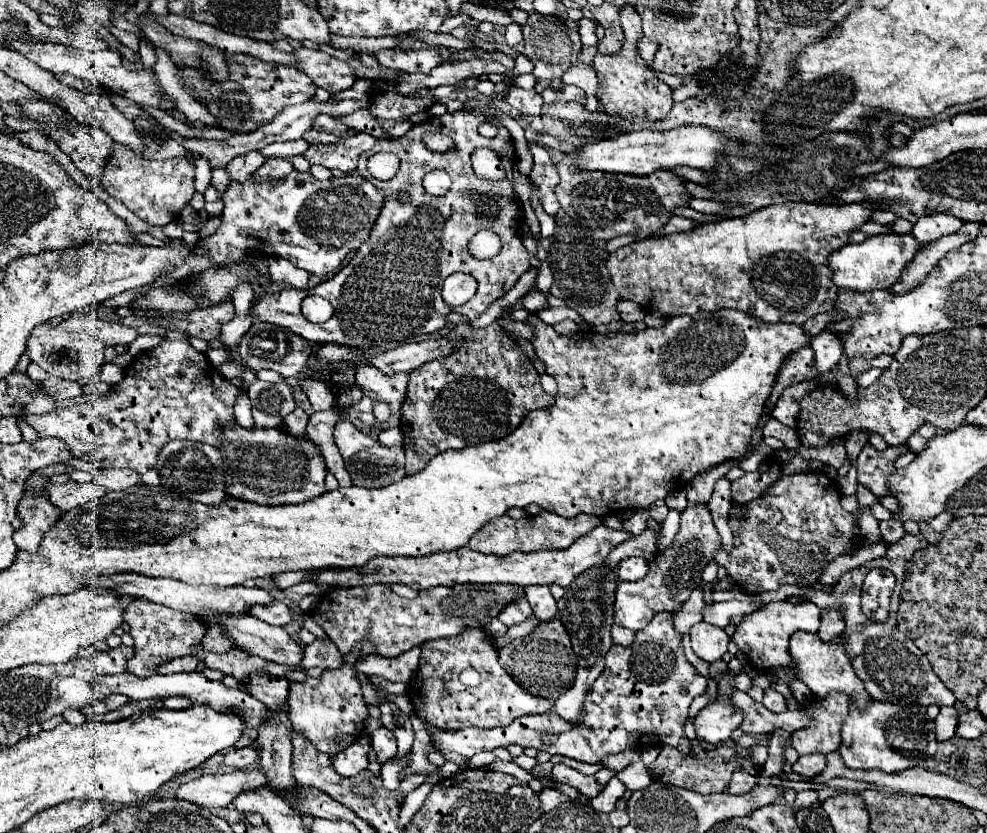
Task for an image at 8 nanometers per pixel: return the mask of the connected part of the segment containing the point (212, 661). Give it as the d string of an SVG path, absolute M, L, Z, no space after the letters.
M198 646L198 650L194 650L194 656L202 658L208 668L216 668L224 674L238 678L238 680L246 680L250 674L262 672L262 666L266 666L266 660L262 660L258 656L244 654L238 648L224 652L224 654L214 654L214 652L206 652L202 646Z

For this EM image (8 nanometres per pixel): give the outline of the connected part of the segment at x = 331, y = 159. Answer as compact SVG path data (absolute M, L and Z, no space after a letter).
M356 134L350 138L344 138L338 146L322 146L322 144L312 144L306 152L304 158L310 164L322 164L324 168L330 170L342 170L342 172L354 172L358 164L358 156L366 150L370 150L376 144L376 138L370 134Z

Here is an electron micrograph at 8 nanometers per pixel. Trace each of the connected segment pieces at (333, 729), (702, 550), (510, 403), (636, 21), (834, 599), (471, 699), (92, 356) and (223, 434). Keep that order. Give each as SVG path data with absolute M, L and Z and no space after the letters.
M370 640L356 642L354 648L344 656L344 662L336 670L324 670L318 678L306 678L304 682L290 682L288 706L290 706L290 720L298 734L308 738L318 752L324 754L338 754L354 744L362 734L362 724L366 720L366 702L360 690L358 670L354 664L370 654L376 654L376 648Z
M706 504L688 506L682 510L680 530L672 542L672 546L654 556L650 562L650 572L646 578L638 582L620 582L616 590L614 602L614 622L624 628L632 628L634 632L642 630L658 612L674 612L680 608L692 594L694 586L700 584L700 576L704 566L712 560L714 550L722 546L720 534L714 528L712 516Z
M498 322L478 330L460 324L448 338L450 336L464 342L462 350L426 362L410 372L400 416L406 474L420 472L424 464L440 452L500 440L514 432L528 412L554 404L554 396L542 390L540 374L528 356Z
M624 6L620 12L622 28L626 34L626 42L620 52L612 55L597 54L592 62L596 76L598 76L598 88L596 98L602 102L604 112L610 116L620 116L628 122L656 122L664 120L672 108L672 88L666 86L662 80L656 78L656 74L646 66L646 62L634 52L636 40L642 36L642 20L638 18L638 12L632 6Z
M906 534L900 542L888 546L888 552L884 558L866 562L850 572L846 572L838 586L834 588L834 594L824 594L822 590L812 590L812 588L800 588L800 586L782 586L776 591L762 592L750 594L742 592L742 590L714 590L712 598L714 602L726 602L732 598L738 600L748 600L750 595L755 597L756 602L768 604L769 602L783 601L790 596L804 596L808 602L818 604L820 608L836 608L842 610L844 618L846 618L846 652L852 658L852 666L854 672L860 676L860 680L866 686L866 692L874 698L874 700L882 700L882 702L902 702L902 706L906 704L920 704L920 706L930 706L930 704L938 704L938 706L954 706L956 698L954 694L940 682L940 678L932 672L932 666L928 662L928 658L916 648L916 644L912 640L908 640L898 628L896 628L896 614L890 614L886 622L876 624L872 620L868 620L864 616L864 612L860 610L860 592L862 592L862 582L864 576L868 574L868 570L872 568L890 568L892 574L896 576L896 590L894 590L894 598L892 598L892 610L898 610L898 602L900 602L900 592L902 592L902 582L904 582L904 568L906 562L912 558L912 554L916 550L926 548L928 542L922 534L918 536L910 536Z
M464 630L460 636L454 638L440 638L430 640L422 644L422 658L420 668L416 676L408 684L408 698L414 706L414 714L424 722L426 730L462 730L468 726L476 728L496 728L496 726L508 726L518 716L526 714L542 714L552 708L552 702L528 694L524 688L520 688L508 672L498 662L498 652L490 644L490 636L484 630Z
M68 318L56 324L48 320L30 332L30 338L26 342L26 354L30 356L32 362L36 362L48 374L54 374L58 378L68 380L94 378L98 376L98 370L86 370L86 364L88 366L92 366L94 362L102 364L104 348L116 344L130 344L134 338L138 338L136 330L120 322L102 322L98 318Z
M222 428L216 432L222 442L220 454L226 466L226 494L262 506L302 504L324 494L326 462L310 438L298 438L284 428Z

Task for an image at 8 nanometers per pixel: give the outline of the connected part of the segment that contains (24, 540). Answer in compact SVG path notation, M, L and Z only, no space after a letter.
M22 498L18 504L18 516L24 526L14 532L14 542L20 550L34 552L40 546L42 534L60 518L60 510L54 510L44 498Z

